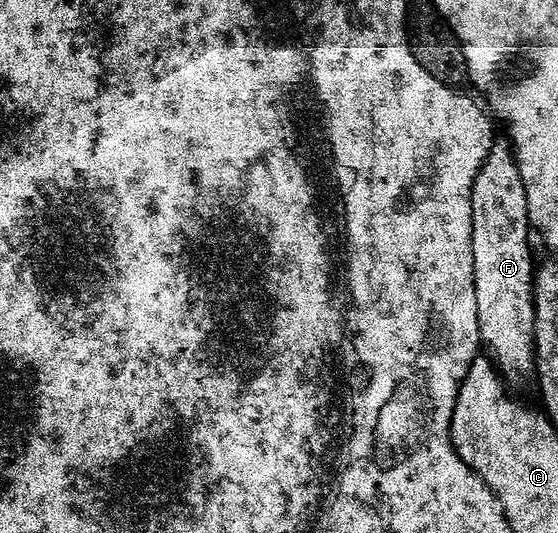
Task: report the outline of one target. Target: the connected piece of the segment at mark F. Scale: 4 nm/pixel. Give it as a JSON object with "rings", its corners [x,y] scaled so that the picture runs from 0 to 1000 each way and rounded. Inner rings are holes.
{"rings":[[[907,259],[887,261],[882,281],[860,319],[860,326],[849,343],[846,356],[846,398],[849,402],[849,432],[846,435],[846,458],[849,462],[849,520],[853,522],[853,574],[857,576],[857,610],[864,629],[864,645],[875,659],[876,674],[884,675],[887,685],[901,700],[912,698],[950,698],[955,700],[961,690],[961,655],[957,651],[957,621],[961,619],[961,582],[957,580],[957,520],[961,516],[961,493],[957,480],[950,475],[950,435],[953,443],[953,422],[950,417],[950,396],[946,394],[946,364],[939,356],[939,334],[932,334],[928,317],[928,300],[921,295],[921,280]]]}

